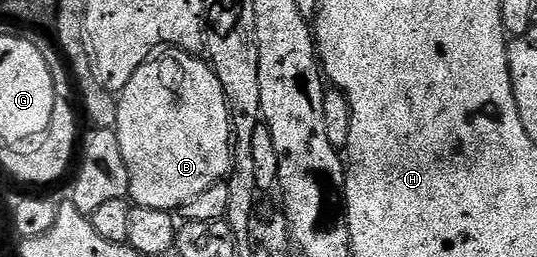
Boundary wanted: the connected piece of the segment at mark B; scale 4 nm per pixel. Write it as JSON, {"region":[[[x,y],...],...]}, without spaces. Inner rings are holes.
{"region":[[[167,50],[141,65],[117,96],[114,127],[121,142],[121,158],[129,170],[130,199],[140,208],[174,213],[203,196],[231,171],[231,127],[225,90],[206,59],[190,52]]]}

